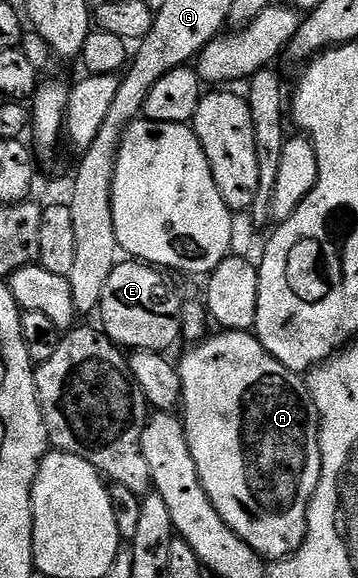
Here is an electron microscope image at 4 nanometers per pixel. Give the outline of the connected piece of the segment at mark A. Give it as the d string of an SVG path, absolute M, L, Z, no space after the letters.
M217 333L210 334L200 340L185 356L179 359L179 370L181 372L181 402L185 407L183 422L185 425L185 436L187 445L191 449L191 457L195 457L195 469L199 469L199 481L219 517L227 521L229 528L234 531L251 549L255 549L258 555L269 561L280 561L289 555L294 555L303 545L307 533L307 513L309 512L309 498L315 493L321 476L321 420L317 417L317 410L313 399L309 396L308 382L298 372L287 369L263 345L257 340L253 333Z

